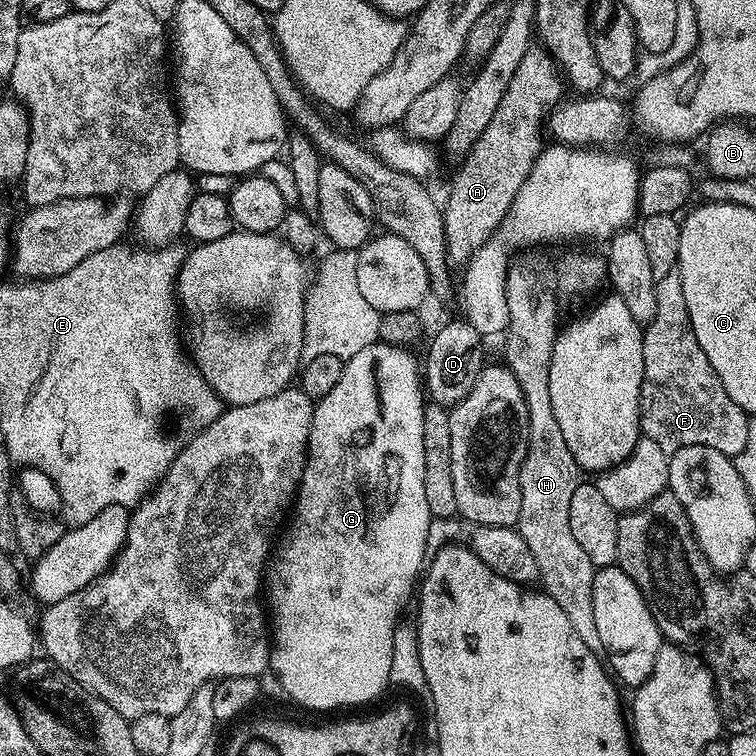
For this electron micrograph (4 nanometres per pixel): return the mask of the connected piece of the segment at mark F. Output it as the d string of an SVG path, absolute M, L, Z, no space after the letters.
M679 271L656 281L656 313L644 328L644 381L640 387L640 431L654 438L666 453L682 446L710 446L735 458L746 446L748 413L726 394L722 378L714 374L710 358L698 346L686 310Z

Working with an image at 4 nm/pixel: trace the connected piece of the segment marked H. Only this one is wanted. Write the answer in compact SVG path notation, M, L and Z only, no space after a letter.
M520 260L509 267L504 289L510 320L502 340L502 360L522 390L528 415L528 449L520 467L522 510L518 530L538 562L543 591L566 613L570 626L574 626L574 634L582 638L591 652L600 654L604 647L594 623L592 601L596 569L570 530L570 498L582 483L582 469L574 462L574 454L570 454L566 438L562 438L562 430L558 430L558 418L554 418L554 409L550 407L550 358L558 331L558 285L551 267L540 268L536 260Z

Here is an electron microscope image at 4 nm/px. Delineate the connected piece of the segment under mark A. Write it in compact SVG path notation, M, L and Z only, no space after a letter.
M543 47L529 48L528 53L522 58L522 62L518 64L514 78L510 80L506 94L502 94L502 102L498 102L498 110L494 110L494 118L490 118L490 126L486 126L486 130L482 130L478 142L472 144L472 151L461 163L465 164L461 166L460 173L453 178L452 189L448 192L448 201L443 201L444 241L449 265L467 265L470 257L492 238L500 223L504 221L508 207L514 202L522 182L526 182L532 164L540 156L542 151L540 131L542 133L545 131L546 117L561 102L564 88L566 89L566 84L555 60L544 51Z

